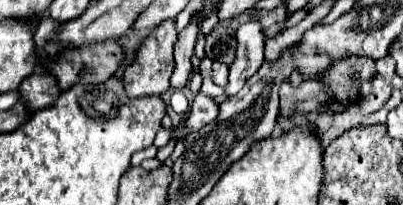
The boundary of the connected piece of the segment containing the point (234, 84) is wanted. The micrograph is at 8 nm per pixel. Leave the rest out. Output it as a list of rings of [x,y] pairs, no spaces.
[[[258,19],[240,25],[236,31],[236,39],[238,39],[238,51],[234,63],[230,65],[226,95],[238,93],[238,89],[242,89],[246,79],[254,75],[264,63],[266,37],[262,33],[262,25]]]

